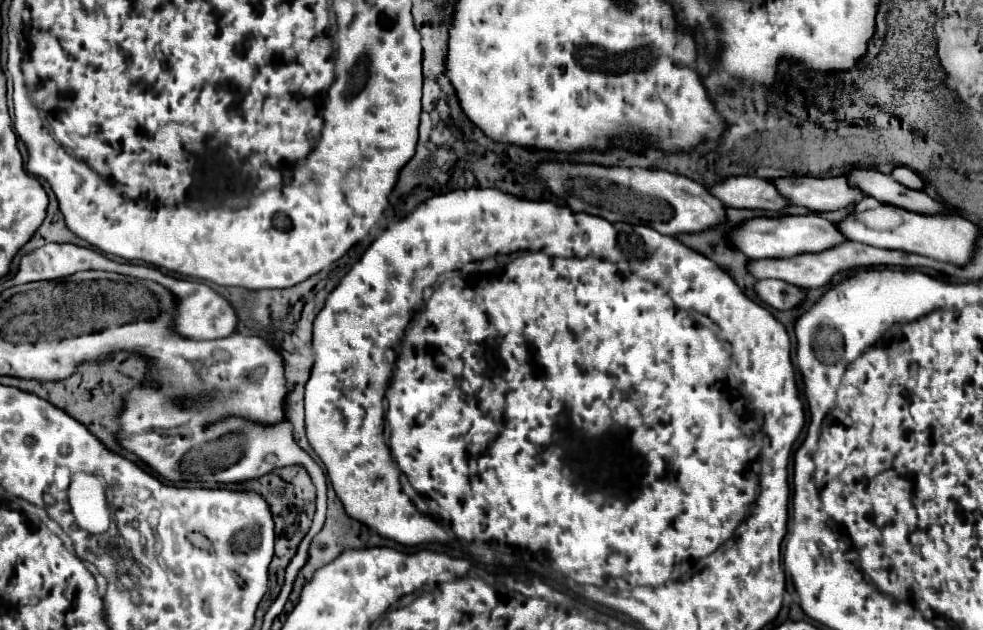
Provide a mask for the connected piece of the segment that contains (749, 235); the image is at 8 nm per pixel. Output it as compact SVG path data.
M780 216L780 218L754 218L744 222L738 230L730 234L730 244L744 252L750 260L760 258L792 258L800 254L818 254L844 244L848 238L838 230L838 226L822 216Z

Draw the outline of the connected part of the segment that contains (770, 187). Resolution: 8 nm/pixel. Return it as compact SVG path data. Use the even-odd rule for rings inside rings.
M734 176L710 188L714 196L718 196L728 208L750 208L750 210L766 210L780 212L790 202L776 190L772 180L764 178L748 178Z

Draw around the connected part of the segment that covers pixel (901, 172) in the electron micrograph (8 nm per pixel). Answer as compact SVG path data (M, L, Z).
M896 168L896 170L892 172L892 178L894 178L896 182L904 184L906 188L912 188L912 190L922 190L922 188L924 188L924 178L922 178L918 172L910 170L910 168Z

